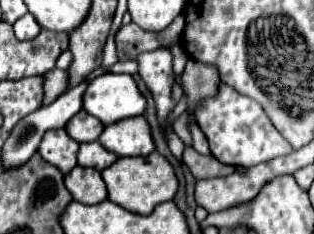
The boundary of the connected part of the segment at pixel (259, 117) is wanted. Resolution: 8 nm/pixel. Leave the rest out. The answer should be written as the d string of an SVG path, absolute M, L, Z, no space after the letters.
M226 84L224 88L220 88L220 96L216 96L216 100L208 100L208 104L200 108L200 112L196 112L196 120L200 120L200 128L208 138L212 156L222 164L248 168L292 152L292 146L274 128L262 106L256 104L252 98L238 94Z

